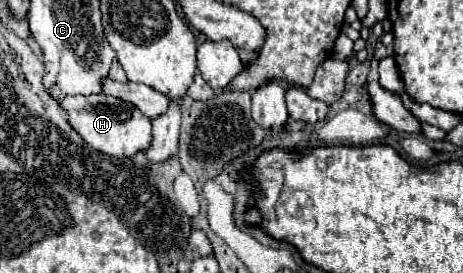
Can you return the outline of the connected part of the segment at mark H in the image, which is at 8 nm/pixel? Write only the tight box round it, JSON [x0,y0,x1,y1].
[61,95,151,157]

